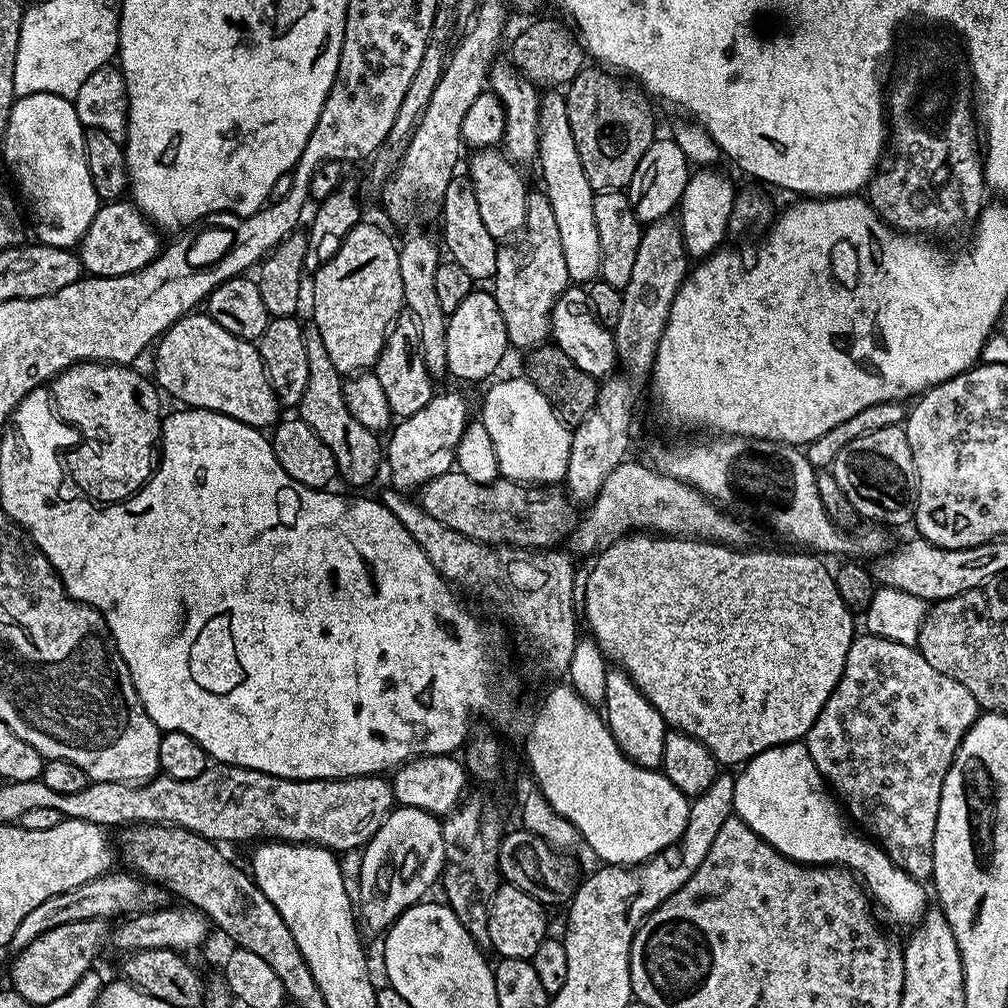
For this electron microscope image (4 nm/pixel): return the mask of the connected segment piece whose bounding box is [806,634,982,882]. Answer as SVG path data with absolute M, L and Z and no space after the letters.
M863 635L853 639L842 678L838 678L838 686L834 686L830 698L826 698L822 714L818 714L814 726L810 726L806 737L808 753L829 789L842 801L847 815L861 829L869 828L864 830L871 833L875 843L906 870L906 874L924 882L934 870L934 830L942 782L962 738L982 709L962 682L942 674L942 670L934 670L934 666L922 658L919 648L890 642L881 636Z

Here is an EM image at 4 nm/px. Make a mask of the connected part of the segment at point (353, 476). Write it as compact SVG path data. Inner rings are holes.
M311 322L304 324L304 341L306 342L306 362L308 363L308 381L306 394L302 394L298 405L298 416L330 446L330 454L334 454L336 471L339 479L353 484L353 489L360 490L376 475L382 472L382 440L377 433L366 430L350 410L346 410L344 397L344 380L342 373L330 362L330 354L326 351L326 342L322 342L322 334L318 326Z

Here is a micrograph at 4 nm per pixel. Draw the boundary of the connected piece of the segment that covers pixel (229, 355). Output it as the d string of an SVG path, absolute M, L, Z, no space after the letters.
M189 314L171 324L155 345L155 352L155 383L161 393L169 392L181 400L181 405L221 412L261 430L271 429L281 419L282 405L272 389L259 347L222 330L207 314Z

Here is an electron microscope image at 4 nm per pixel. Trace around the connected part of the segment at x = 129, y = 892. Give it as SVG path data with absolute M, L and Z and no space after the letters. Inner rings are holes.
M114 870L106 876L99 876L97 880L86 882L74 890L66 890L66 894L54 894L54 898L46 898L42 906L30 910L18 930L14 930L14 938L11 942L13 949L24 948L34 938L46 934L46 930L54 930L54 926L66 926L66 922L82 922L83 920L108 920L125 917L127 914L138 912L151 912L160 908L169 907L170 893L160 884L149 882L136 874L129 874Z

